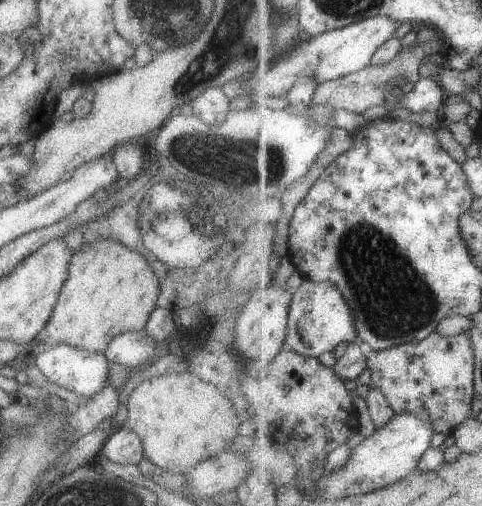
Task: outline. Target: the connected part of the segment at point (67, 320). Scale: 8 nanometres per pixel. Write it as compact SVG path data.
M98 238L80 250L75 250L68 266L66 282L44 327L46 339L41 343L42 349L65 344L91 353L104 353L116 335L145 328L151 312L157 307L161 286L159 278L142 253L130 250L116 241Z

